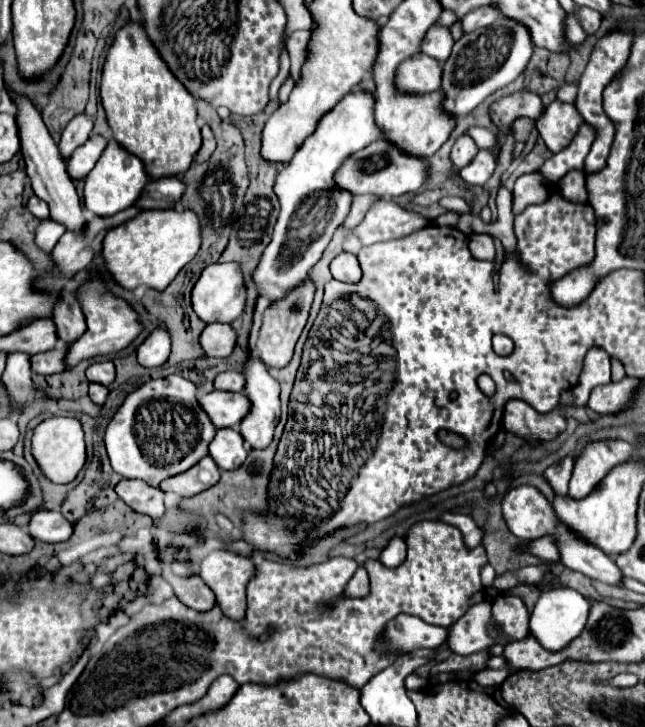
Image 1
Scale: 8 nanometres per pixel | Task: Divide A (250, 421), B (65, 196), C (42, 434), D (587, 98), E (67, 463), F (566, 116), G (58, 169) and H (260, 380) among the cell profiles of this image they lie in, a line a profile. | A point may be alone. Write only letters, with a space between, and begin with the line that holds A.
A H
B G
C E
D
F

